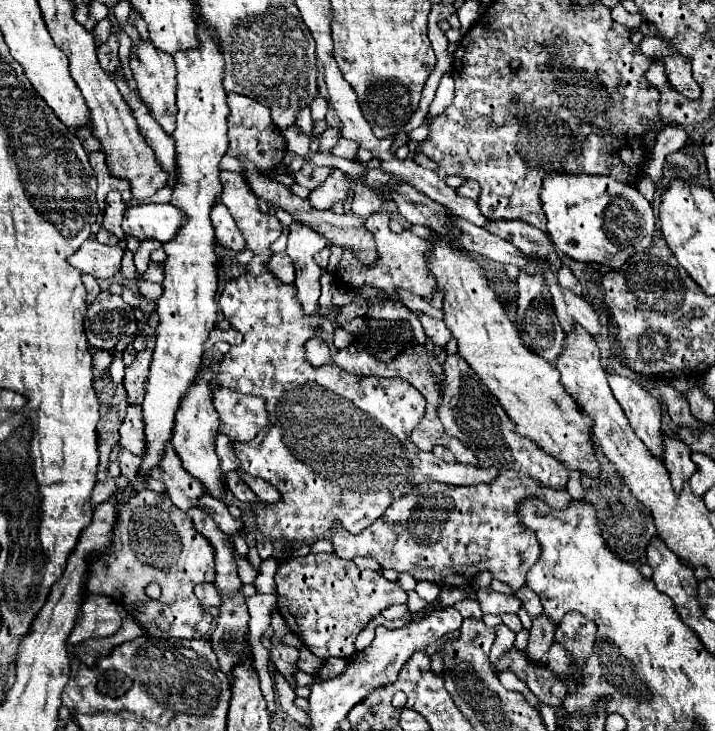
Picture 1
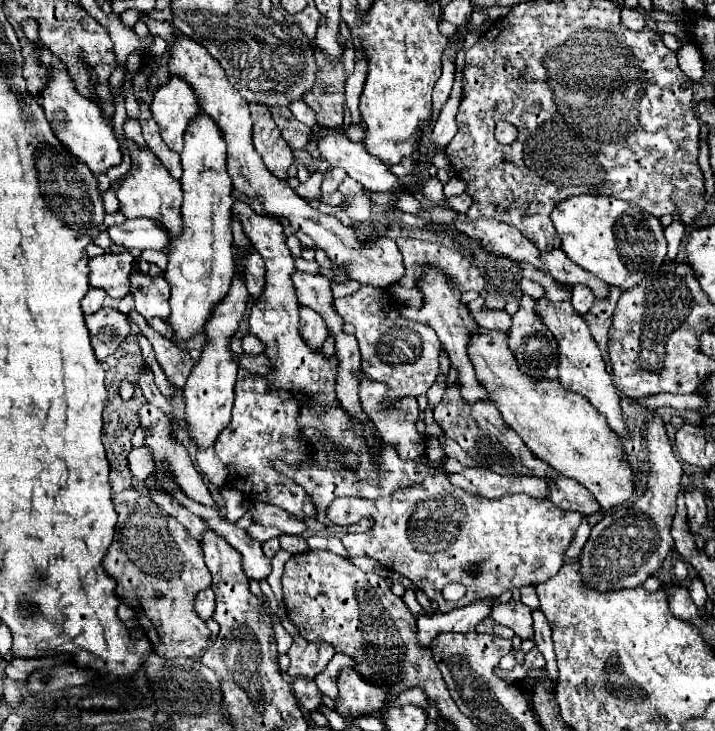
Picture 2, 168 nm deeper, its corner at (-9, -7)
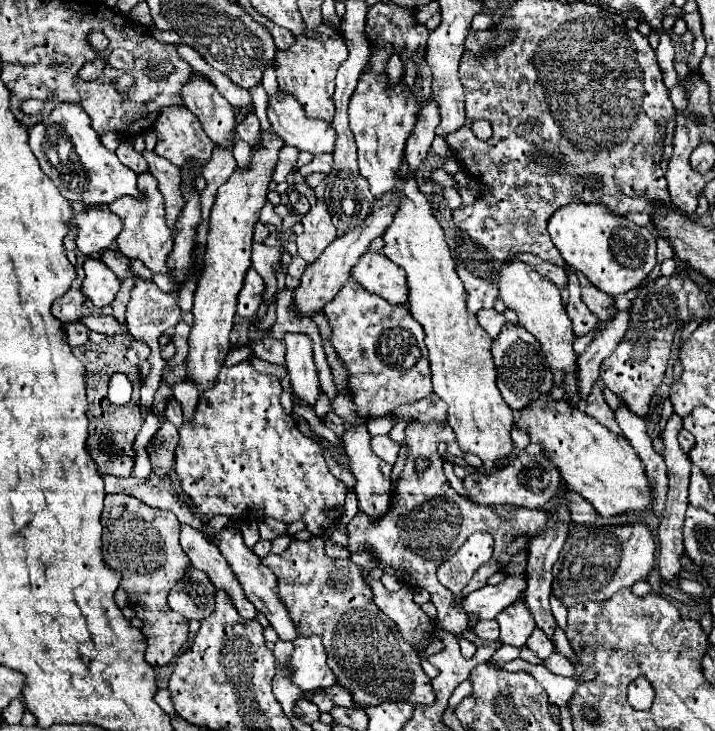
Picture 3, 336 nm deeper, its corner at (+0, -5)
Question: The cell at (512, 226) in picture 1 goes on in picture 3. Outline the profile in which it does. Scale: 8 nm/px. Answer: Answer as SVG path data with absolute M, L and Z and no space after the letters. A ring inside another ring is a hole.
M578 274L578 280L582 284L582 292L586 294L582 296L582 300L592 310L592 314L596 314L600 320L612 318L614 316L612 298L608 298L608 294L604 294L602 290L596 290L596 286L592 286L592 282L588 282L588 278L584 278L582 274Z

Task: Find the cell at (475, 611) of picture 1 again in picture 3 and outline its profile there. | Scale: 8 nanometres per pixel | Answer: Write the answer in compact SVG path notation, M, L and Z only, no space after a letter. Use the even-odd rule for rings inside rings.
M478 620L474 632L482 640L496 640L498 638L498 622L496 620Z

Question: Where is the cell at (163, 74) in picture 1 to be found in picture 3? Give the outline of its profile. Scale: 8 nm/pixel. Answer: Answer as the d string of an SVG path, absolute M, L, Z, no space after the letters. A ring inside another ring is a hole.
M166 106L164 110L160 110L160 118L154 124L154 132L158 136L156 148L154 152L166 160L170 160L172 164L176 164L178 168L182 168L184 164L192 162L196 170L196 176L200 174L200 168L204 162L210 160L214 144L210 142L210 138L206 136L206 132L202 130L200 120L186 108L186 106Z

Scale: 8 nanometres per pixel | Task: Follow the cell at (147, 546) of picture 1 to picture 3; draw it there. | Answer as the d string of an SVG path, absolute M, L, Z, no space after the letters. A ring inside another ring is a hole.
M106 494L102 512L102 550L104 562L122 574L120 586L128 592L130 608L142 620L142 634L146 636L146 662L150 666L166 666L174 660L188 642L188 620L168 606L168 594L180 578L188 572L190 558L178 542L180 522L172 512L144 506L126 494Z

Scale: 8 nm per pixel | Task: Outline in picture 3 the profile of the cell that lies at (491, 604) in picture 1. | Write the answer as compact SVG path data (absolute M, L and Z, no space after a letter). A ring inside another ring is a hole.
M514 602L508 608L504 608L498 616L496 616L498 624L500 624L500 640L504 644L510 646L524 646L528 636L532 634L532 630L536 628L534 618L530 614L530 610L524 606L524 602Z

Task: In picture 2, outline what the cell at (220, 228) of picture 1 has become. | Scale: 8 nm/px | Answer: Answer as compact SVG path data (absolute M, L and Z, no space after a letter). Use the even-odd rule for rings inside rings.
M245 252L245 280L247 290L253 300L257 300L265 286L265 264L259 256L259 252Z

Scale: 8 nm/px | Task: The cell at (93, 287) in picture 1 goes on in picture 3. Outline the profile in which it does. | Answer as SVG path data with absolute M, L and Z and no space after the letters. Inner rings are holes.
M68 290L62 298L58 298L52 306L52 314L58 316L62 322L72 322L82 318L82 304L84 296L82 290Z

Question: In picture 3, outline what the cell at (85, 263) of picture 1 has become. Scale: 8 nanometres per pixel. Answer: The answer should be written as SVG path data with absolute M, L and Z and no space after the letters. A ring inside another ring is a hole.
M86 258L84 272L86 276L82 282L82 290L92 300L92 304L98 308L112 304L116 292L120 290L118 276L108 266L104 266L100 258Z

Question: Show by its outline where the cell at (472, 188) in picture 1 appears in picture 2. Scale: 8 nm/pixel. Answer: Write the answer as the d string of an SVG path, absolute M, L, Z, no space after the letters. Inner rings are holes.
M461 194L461 196L453 196L453 198L447 198L449 206L451 206L453 210L457 210L457 212L467 212L467 210L469 210L469 206L473 204L471 200L473 200L473 198L471 198L469 194Z

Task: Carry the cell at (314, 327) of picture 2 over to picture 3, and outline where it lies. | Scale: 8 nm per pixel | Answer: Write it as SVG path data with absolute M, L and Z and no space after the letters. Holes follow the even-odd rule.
M288 332L284 334L284 344L286 344L286 368L290 372L292 388L296 396L314 406L322 388L314 366L312 338L308 334Z

